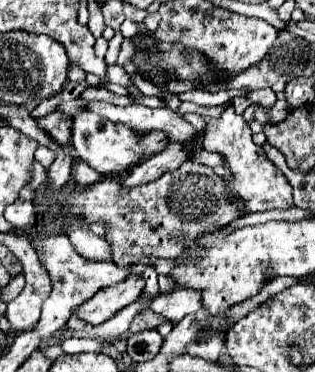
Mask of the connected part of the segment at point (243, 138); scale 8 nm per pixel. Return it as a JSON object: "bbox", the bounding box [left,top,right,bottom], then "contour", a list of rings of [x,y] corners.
{"bbox":[203,105,293,213],"contour":[[[229,105],[219,119],[205,117],[205,121],[207,121],[207,135],[203,141],[203,149],[219,153],[225,159],[225,167],[231,173],[229,197],[239,199],[243,203],[245,213],[293,207],[293,191],[287,177],[267,159],[265,151],[253,143],[249,125],[241,115],[235,113],[233,105]]]}

